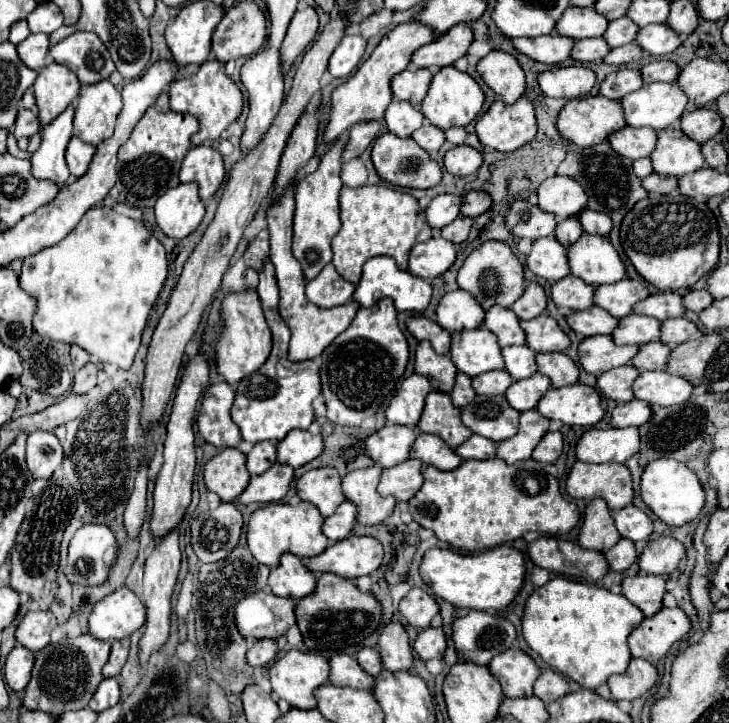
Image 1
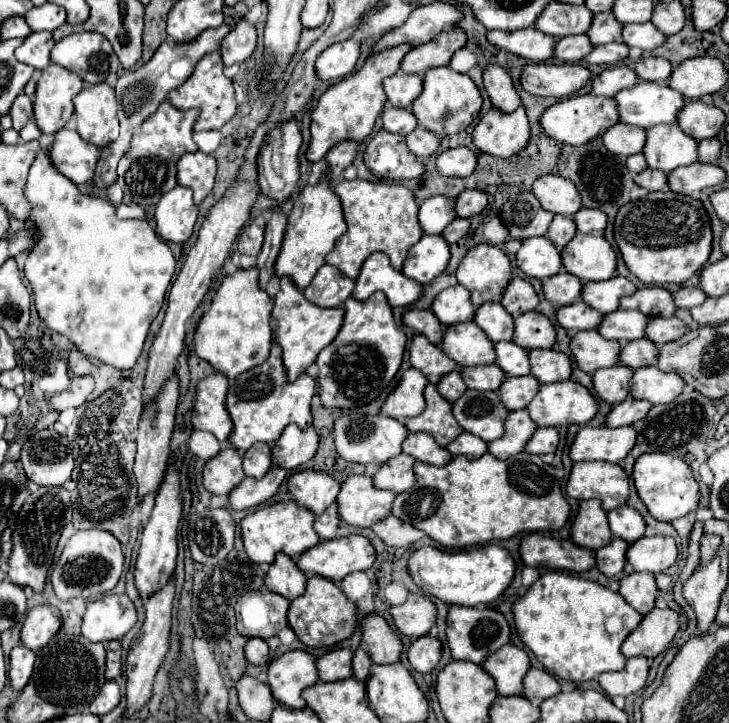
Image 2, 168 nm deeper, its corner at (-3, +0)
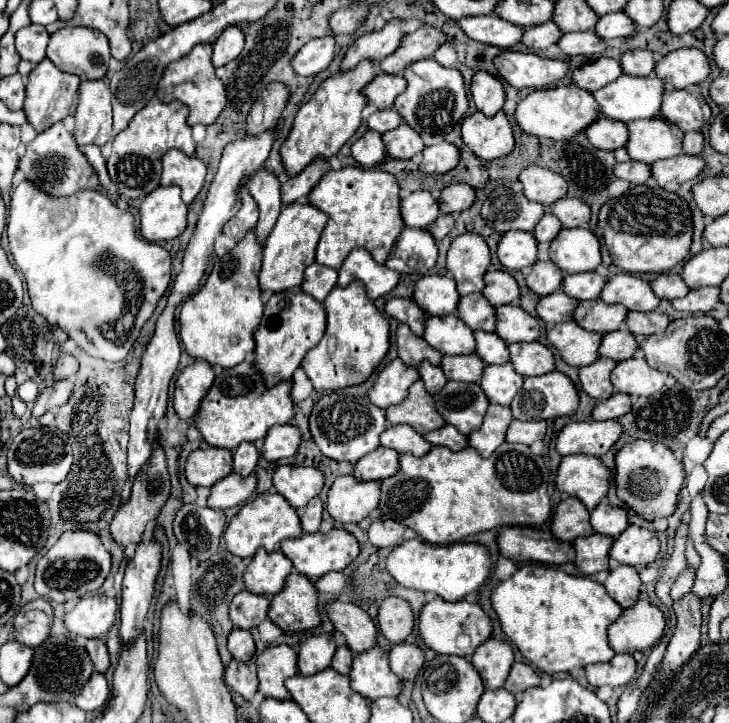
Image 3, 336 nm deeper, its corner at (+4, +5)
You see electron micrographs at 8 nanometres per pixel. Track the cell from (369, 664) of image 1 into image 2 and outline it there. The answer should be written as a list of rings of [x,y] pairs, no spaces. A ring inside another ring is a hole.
[[[359,647],[359,649],[355,651],[355,655],[353,655],[353,673],[355,673],[355,677],[357,677],[359,681],[365,681],[365,679],[369,677],[371,665],[373,665],[373,663],[371,663],[369,653]]]

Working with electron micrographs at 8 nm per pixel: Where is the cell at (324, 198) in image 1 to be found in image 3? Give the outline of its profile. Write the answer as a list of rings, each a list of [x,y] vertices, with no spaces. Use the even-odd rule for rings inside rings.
[[[290,204],[280,212],[270,236],[264,242],[264,262],[260,272],[262,290],[286,292],[302,284],[304,268],[314,262],[314,252],[316,252],[320,234],[326,226],[326,220],[328,216],[310,204]]]

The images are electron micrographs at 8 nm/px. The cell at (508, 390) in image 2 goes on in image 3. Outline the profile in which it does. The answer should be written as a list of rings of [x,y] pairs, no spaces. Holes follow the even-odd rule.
[[[512,364],[502,366],[486,366],[480,378],[480,386],[488,396],[490,404],[508,406],[516,396],[518,388],[522,386],[522,376],[514,372]]]

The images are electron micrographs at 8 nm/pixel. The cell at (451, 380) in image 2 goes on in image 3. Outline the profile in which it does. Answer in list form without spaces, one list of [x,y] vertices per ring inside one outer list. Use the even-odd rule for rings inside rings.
[[[420,362],[418,366],[418,372],[420,372],[420,378],[424,382],[424,388],[430,392],[430,394],[436,394],[444,388],[444,384],[448,382],[444,372],[438,368],[438,366],[432,366],[428,362]]]

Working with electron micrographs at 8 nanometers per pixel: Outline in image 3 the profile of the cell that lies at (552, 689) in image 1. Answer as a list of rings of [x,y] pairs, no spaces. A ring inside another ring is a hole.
[[[516,662],[510,670],[510,674],[508,674],[508,680],[504,682],[504,688],[512,694],[520,694],[526,688],[532,688],[532,686],[538,686],[538,684],[540,684],[540,678],[536,676],[536,672],[528,664]]]

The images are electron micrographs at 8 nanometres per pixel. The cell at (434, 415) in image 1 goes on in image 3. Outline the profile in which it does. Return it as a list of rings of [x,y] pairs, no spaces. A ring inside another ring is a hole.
[[[422,380],[412,384],[408,396],[400,404],[386,408],[386,420],[390,424],[408,424],[420,434],[444,426],[444,418],[438,414],[432,396],[424,390]]]

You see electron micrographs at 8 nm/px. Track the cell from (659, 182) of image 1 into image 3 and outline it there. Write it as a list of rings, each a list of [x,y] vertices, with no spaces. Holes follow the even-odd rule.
[[[634,160],[616,164],[614,172],[616,172],[618,178],[628,180],[630,184],[644,184],[644,182],[650,178],[650,174],[652,174],[648,164],[644,164],[644,162],[634,162]]]

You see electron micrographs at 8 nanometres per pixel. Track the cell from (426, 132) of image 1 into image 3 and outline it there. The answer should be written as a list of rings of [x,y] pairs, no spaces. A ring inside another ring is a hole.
[[[400,124],[396,130],[384,132],[382,142],[386,152],[390,152],[390,156],[396,160],[410,160],[424,150],[422,138],[412,128],[408,128],[408,124]]]

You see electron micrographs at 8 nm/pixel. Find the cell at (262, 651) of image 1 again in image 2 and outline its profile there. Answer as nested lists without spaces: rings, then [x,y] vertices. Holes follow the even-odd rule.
[[[249,639],[249,643],[245,645],[245,657],[249,663],[253,665],[265,665],[269,659],[269,647],[263,639]]]

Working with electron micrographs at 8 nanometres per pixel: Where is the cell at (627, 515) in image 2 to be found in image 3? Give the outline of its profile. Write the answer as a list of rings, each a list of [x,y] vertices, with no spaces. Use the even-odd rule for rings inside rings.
[[[602,500],[592,512],[590,512],[590,522],[596,534],[602,532],[614,532],[614,534],[602,534],[602,536],[620,536],[616,532],[624,532],[628,528],[628,518],[626,510],[612,506],[608,500]]]

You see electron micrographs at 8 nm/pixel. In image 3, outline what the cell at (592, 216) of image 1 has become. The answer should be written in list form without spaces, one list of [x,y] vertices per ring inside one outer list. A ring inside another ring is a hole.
[[[560,198],[552,204],[552,214],[562,222],[564,228],[584,228],[590,220],[590,208],[576,198]]]

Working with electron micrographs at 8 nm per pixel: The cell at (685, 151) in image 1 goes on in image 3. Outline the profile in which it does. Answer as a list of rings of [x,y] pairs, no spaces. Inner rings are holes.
[[[648,118],[632,120],[626,126],[630,132],[626,150],[632,160],[650,166],[656,160],[682,154],[684,132],[680,132],[676,124],[668,124],[668,120],[664,118]]]

